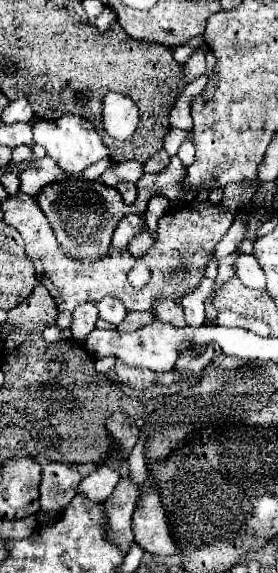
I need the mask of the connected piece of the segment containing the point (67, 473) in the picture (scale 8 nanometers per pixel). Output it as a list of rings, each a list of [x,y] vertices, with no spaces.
[[[45,463],[41,467],[39,511],[61,513],[71,503],[71,499],[77,495],[79,481],[81,481],[81,475],[75,465]]]

